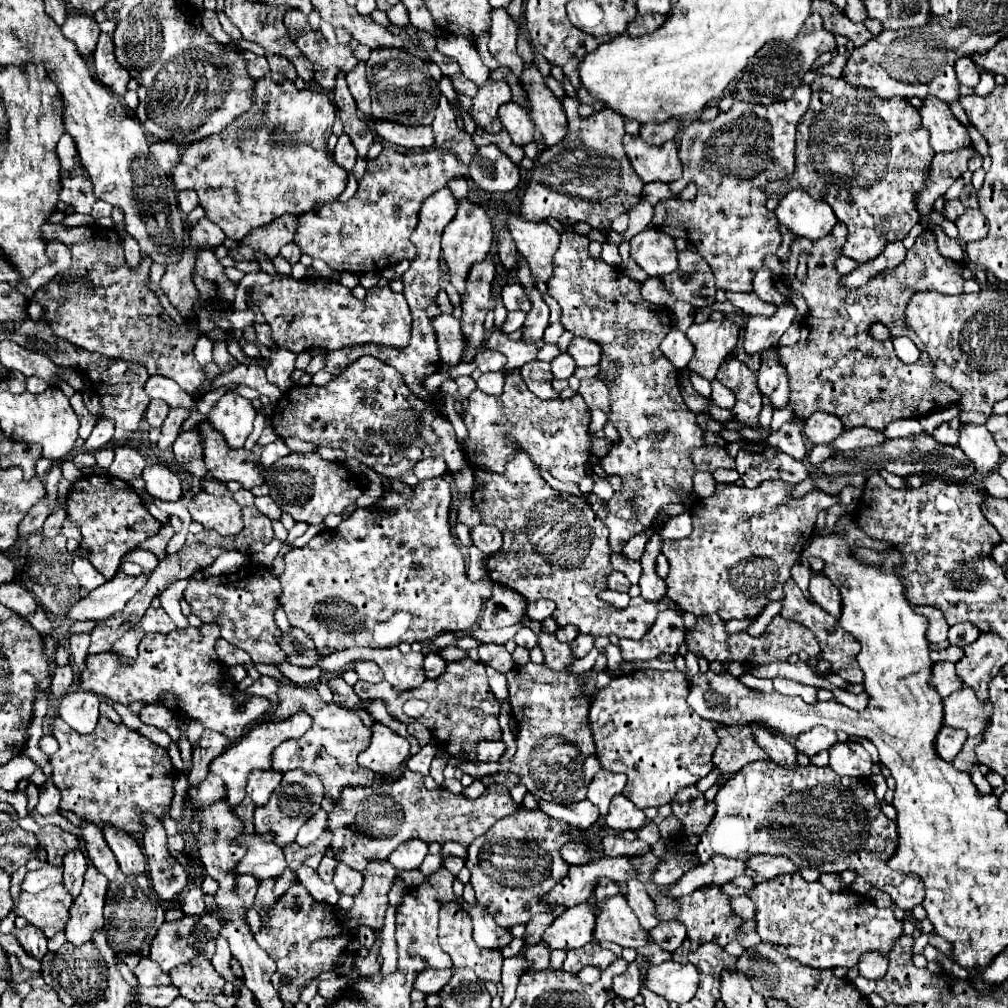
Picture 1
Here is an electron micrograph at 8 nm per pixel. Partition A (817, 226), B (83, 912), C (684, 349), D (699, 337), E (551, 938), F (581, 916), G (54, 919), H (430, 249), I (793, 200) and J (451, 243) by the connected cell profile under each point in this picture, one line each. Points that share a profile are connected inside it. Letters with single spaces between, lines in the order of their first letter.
A I
B
C
D
E F
G
H
J

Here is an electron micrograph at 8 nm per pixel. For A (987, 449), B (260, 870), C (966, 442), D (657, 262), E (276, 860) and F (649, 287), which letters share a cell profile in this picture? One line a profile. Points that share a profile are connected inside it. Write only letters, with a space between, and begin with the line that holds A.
A C
B E
D
F

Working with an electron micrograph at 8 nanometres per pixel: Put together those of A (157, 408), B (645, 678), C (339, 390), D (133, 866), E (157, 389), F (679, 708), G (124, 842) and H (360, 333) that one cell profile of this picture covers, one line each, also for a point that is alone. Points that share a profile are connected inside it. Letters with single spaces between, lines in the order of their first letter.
A
B F
C
D G
E
H

